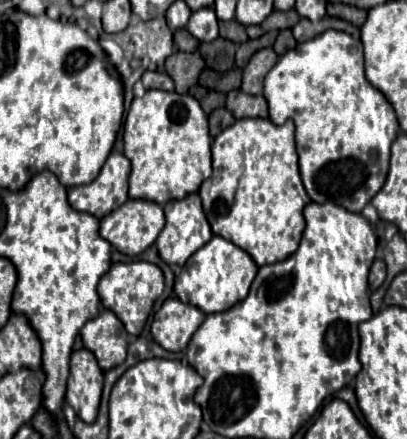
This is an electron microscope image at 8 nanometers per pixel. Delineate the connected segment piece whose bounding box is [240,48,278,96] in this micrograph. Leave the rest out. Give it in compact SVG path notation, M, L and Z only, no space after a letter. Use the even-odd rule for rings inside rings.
M264 48L264 50L258 50L250 62L246 64L244 68L244 74L242 74L242 92L244 94L252 94L252 96L258 96L262 94L262 82L264 82L264 76L268 74L268 70L276 64L278 56L272 48Z

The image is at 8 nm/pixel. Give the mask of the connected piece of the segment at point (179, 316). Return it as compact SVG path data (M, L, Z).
M168 298L162 308L154 314L152 336L154 340L170 352L180 352L188 346L192 334L204 322L206 314L196 310L192 304L182 304L178 298Z

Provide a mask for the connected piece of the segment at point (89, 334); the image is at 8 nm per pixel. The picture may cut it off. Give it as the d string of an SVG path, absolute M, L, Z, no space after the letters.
M102 308L96 318L86 322L80 336L82 336L84 348L96 356L104 372L124 362L128 332L124 330L122 322L116 318L112 310Z

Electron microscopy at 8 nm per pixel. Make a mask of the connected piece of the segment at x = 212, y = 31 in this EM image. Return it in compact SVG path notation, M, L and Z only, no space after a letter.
M202 8L190 16L188 32L200 42L212 42L218 38L218 18L212 8Z

